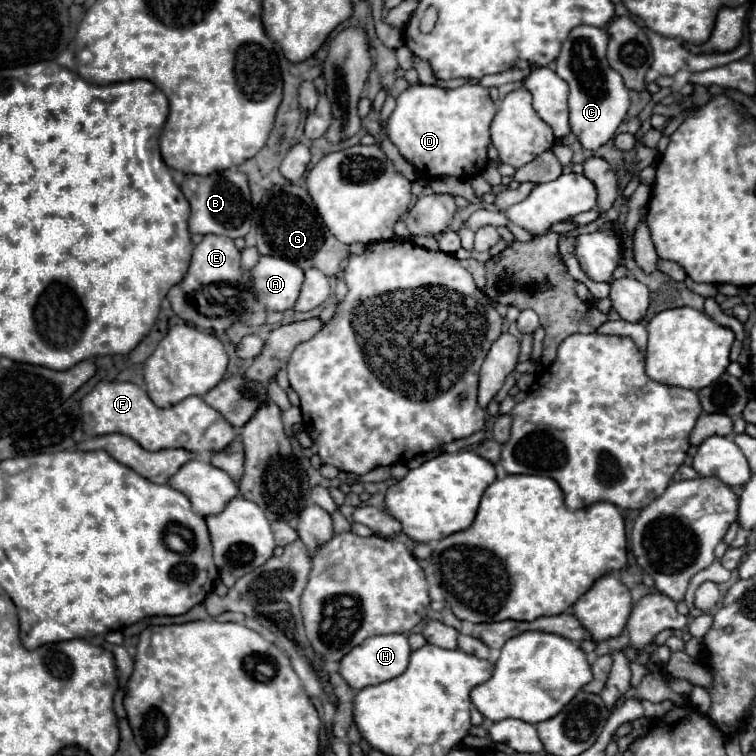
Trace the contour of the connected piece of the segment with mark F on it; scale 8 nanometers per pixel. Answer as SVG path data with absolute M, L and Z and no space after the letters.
M98 382L90 394L82 398L82 420L84 420L84 432L88 436L100 436L100 434L126 434L134 438L144 450L156 452L156 450L166 450L166 448L184 448L192 454L204 454L204 452L218 452L226 450L230 442L236 438L236 428L218 414L212 406L208 406L200 396L188 396L182 402L178 402L172 408L158 408L154 402L148 398L146 390L132 384L132 382Z

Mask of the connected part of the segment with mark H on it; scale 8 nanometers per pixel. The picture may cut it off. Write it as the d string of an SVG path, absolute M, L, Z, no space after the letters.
M384 634L384 636L366 638L362 646L356 646L354 650L350 650L350 654L346 654L340 660L340 674L354 690L362 690L372 684L382 684L386 680L400 676L406 670L410 652L412 650L410 650L406 634Z

